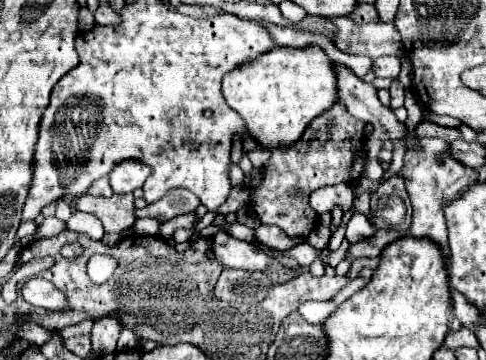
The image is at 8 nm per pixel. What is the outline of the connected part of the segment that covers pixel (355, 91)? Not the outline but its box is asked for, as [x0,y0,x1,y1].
[332,62,406,158]

